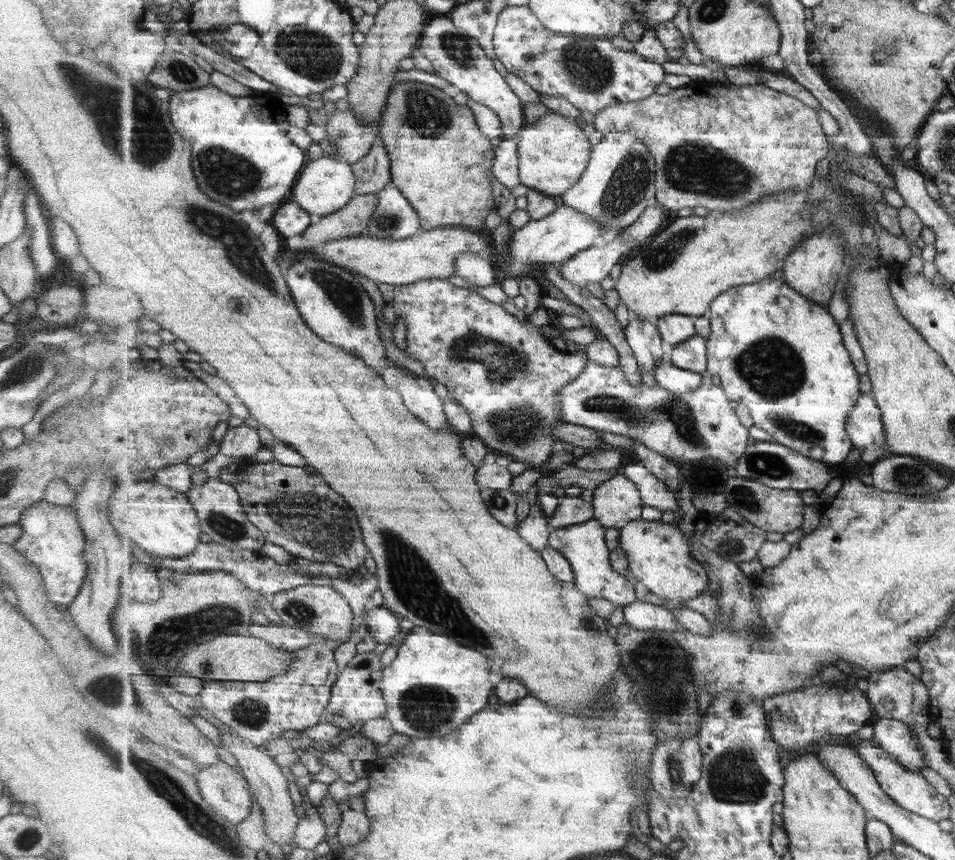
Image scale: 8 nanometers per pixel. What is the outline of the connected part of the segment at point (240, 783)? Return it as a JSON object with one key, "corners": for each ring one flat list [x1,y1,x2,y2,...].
{"corners":[[219,761,201,770,196,775,196,779,202,791,203,799,209,802,211,807,213,807,220,816,223,816,223,818,229,820,231,824,237,826,249,818,249,814,251,814,251,804,253,804,253,798,251,798,252,789,243,771,237,772,235,767]]}

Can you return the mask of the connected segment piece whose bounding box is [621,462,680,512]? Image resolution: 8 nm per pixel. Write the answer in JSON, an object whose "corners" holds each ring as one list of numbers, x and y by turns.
{"corners":[[642,463,627,464,621,470,638,486,645,505,661,512,680,510,676,494,668,489,666,482,653,475]]}

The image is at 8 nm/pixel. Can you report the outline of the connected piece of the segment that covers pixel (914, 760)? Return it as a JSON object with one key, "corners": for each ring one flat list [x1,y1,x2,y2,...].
{"corners":[[879,718,873,727,873,739,880,747,890,752,909,770,922,771,925,759,915,742,916,734,908,722,896,718]]}

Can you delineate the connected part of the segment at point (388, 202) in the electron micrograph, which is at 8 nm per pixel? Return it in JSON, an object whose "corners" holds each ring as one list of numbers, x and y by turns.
{"corners":[[393,182,377,195,380,201,373,218,369,221,367,234,377,238,403,240,421,233,421,217]]}

